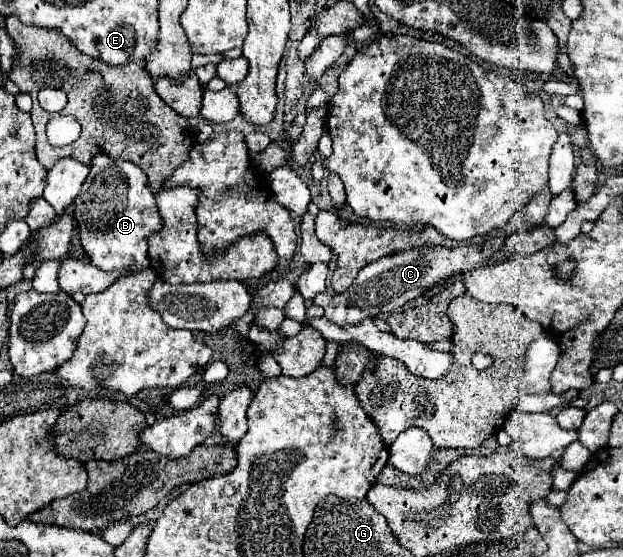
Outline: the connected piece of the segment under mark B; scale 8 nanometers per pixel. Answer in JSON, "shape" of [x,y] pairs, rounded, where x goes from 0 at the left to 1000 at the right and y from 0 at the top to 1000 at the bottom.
{"shape":[[[156,276],[146,309],[120,355],[120,399],[140,467],[162,485],[207,485],[210,492],[239,481],[236,420],[258,409],[249,355],[236,334],[233,309],[201,287]]]}

